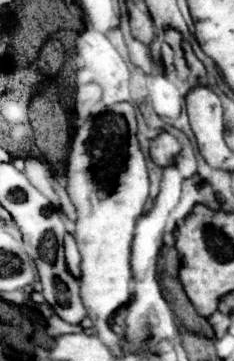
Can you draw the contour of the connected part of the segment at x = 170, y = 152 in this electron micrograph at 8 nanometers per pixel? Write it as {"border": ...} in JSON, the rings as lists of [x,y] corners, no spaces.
{"border":[[[162,131],[156,139],[150,141],[150,157],[158,167],[172,165],[174,157],[180,153],[180,149],[182,149],[180,141],[166,131]]]}

